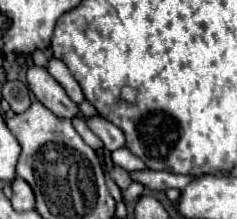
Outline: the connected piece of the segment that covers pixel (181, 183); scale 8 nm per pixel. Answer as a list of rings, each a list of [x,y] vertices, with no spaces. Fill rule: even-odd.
[[[146,171],[146,173],[132,173],[132,179],[142,183],[144,187],[156,189],[156,191],[166,191],[170,187],[184,189],[190,181],[194,181],[192,175],[176,175],[172,171]]]

